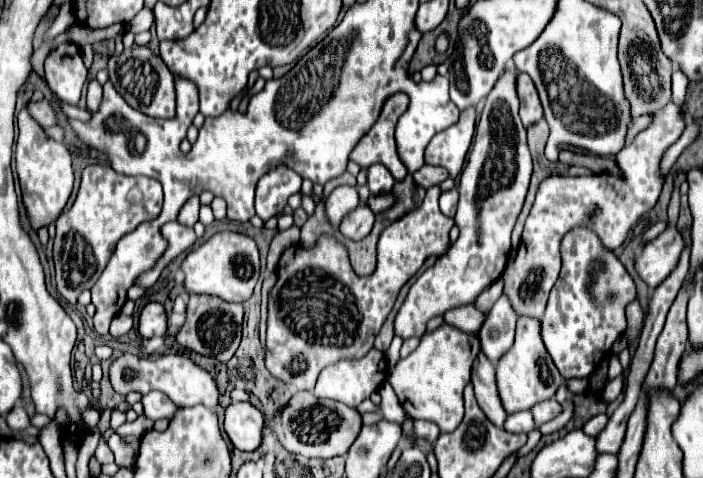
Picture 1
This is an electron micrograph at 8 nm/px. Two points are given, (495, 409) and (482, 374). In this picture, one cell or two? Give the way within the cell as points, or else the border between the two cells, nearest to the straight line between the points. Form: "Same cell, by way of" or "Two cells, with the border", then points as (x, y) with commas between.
Same cell, by way of (491, 389)

